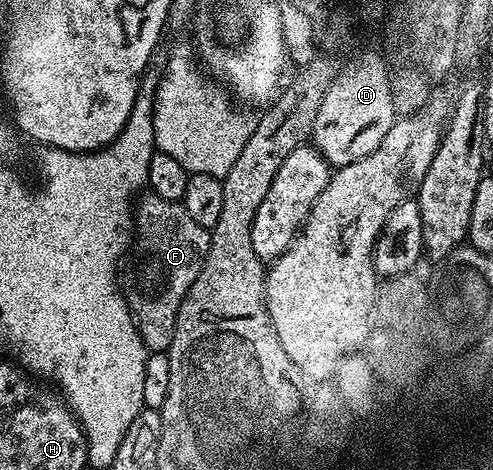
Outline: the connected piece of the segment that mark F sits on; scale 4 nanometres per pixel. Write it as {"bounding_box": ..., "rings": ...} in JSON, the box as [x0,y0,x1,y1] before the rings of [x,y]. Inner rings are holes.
{"bounding_box":[120,194,210,353],"rings":[[[152,194],[138,199],[135,204],[135,235],[131,241],[131,259],[129,269],[124,269],[120,281],[121,290],[125,293],[125,301],[133,316],[133,325],[141,335],[141,341],[149,352],[168,353],[171,342],[175,338],[175,322],[179,314],[179,306],[191,290],[195,278],[199,278],[199,270],[209,253],[210,229],[199,226],[199,222],[191,219],[191,214],[182,206],[179,200],[159,198]]]}

